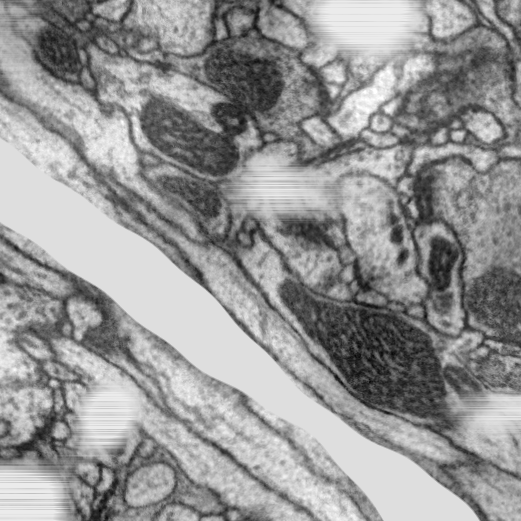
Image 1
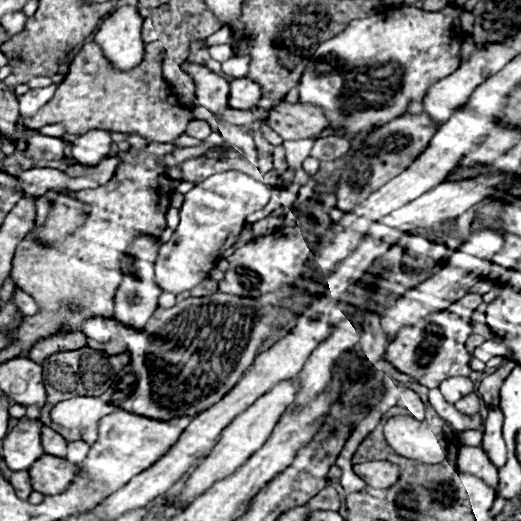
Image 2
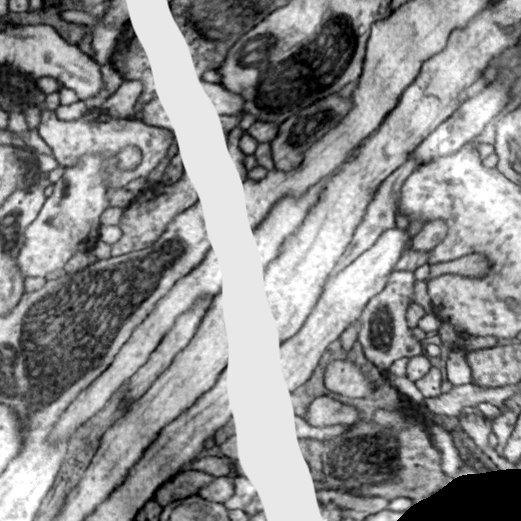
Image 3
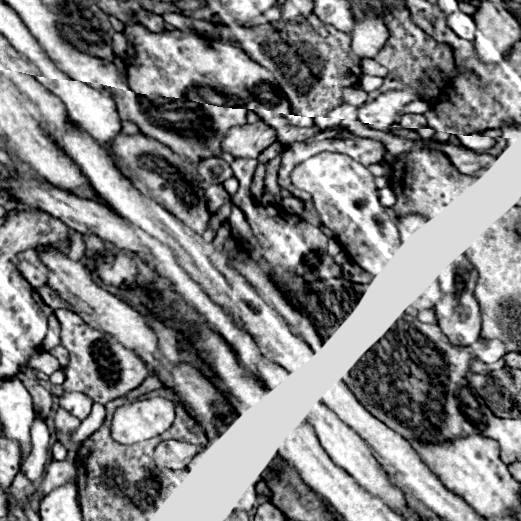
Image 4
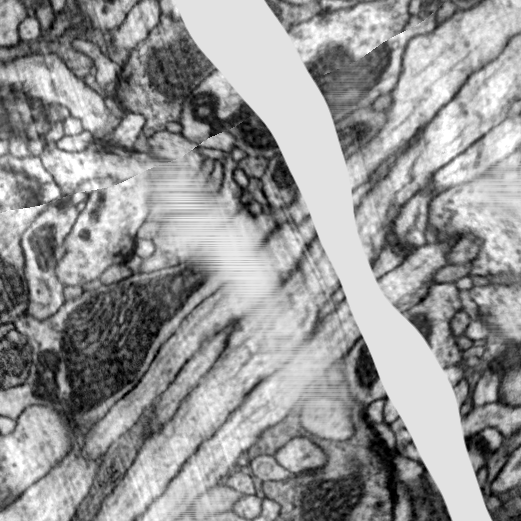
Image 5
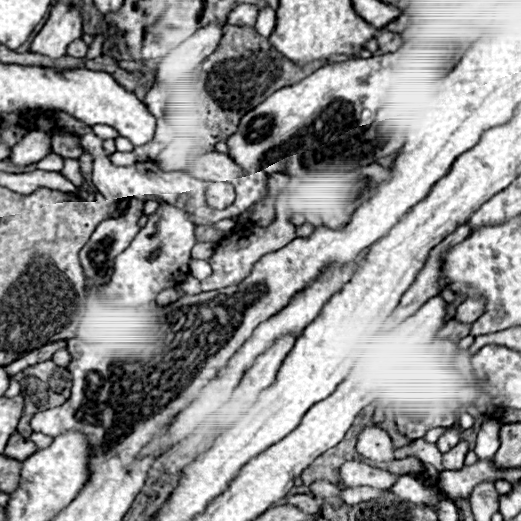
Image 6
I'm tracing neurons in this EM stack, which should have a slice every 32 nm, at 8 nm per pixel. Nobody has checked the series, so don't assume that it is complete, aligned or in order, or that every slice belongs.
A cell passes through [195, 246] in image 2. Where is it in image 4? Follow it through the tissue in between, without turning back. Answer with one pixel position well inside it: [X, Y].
[340, 189]

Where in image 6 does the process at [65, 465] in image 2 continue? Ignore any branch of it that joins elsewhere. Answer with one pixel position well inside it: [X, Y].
[6, 473]

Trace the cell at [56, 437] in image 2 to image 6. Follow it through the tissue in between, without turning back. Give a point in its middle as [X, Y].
[19, 448]

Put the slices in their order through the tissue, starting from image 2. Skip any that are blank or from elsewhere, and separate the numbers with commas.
2, 4, 1, 5, 3, 6

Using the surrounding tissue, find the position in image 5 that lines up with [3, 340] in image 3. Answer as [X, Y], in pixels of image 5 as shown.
[45, 347]

